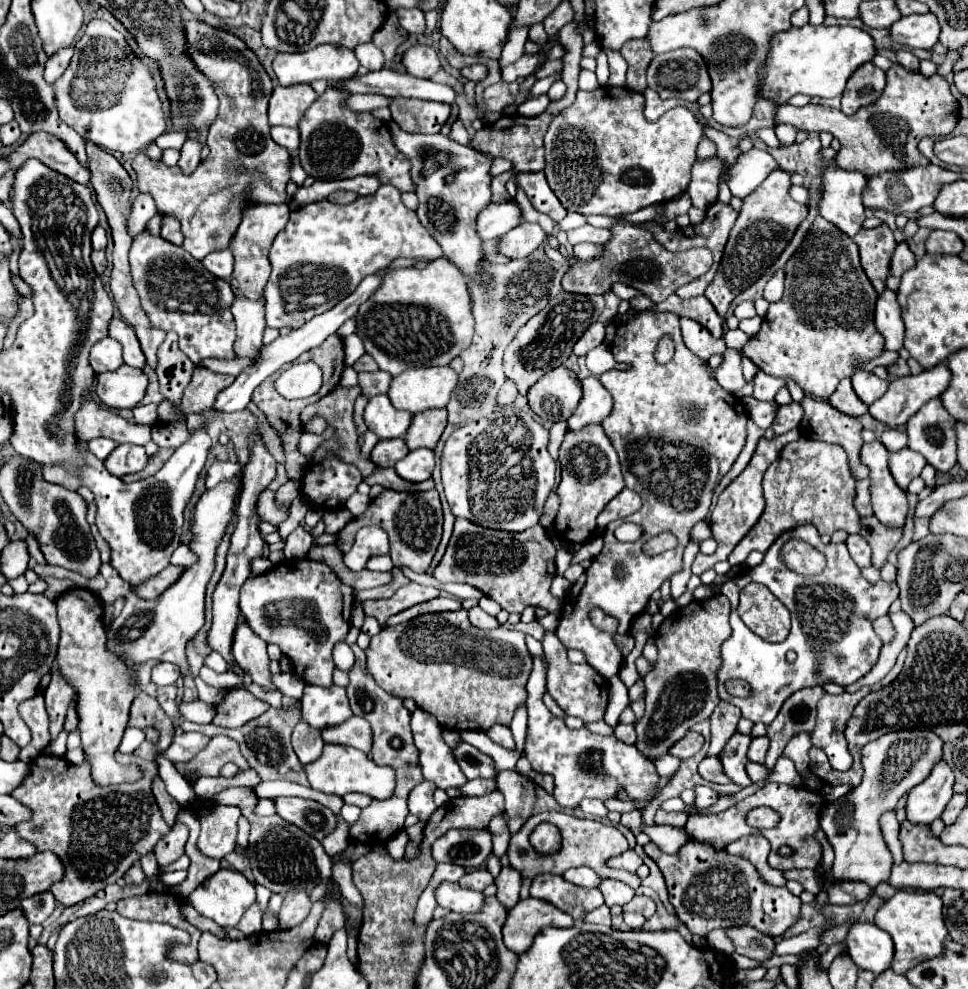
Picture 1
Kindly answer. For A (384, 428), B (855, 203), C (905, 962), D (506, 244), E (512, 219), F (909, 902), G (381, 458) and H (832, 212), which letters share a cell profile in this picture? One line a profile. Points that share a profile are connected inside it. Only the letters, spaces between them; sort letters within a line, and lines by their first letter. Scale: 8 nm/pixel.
A
B H
C F
D
E
G

